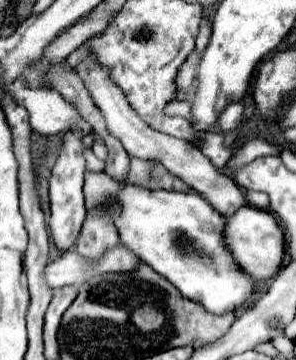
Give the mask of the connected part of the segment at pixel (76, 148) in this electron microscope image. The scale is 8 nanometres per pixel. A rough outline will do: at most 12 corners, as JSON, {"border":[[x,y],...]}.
{"border":[[82,134],[64,136],[50,178],[50,232],[60,252],[86,218]]}

